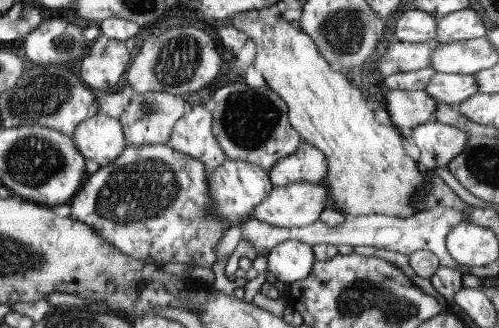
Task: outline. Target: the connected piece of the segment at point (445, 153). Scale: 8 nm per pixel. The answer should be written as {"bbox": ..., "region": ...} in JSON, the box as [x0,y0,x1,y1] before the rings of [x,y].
{"bbox":[411,120,468,175],"region":[[[429,120],[413,127],[411,138],[420,150],[417,169],[430,175],[434,168],[448,165],[465,147],[468,135],[449,124]]]}

